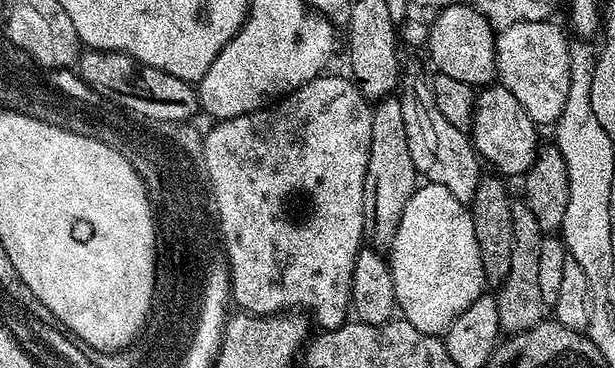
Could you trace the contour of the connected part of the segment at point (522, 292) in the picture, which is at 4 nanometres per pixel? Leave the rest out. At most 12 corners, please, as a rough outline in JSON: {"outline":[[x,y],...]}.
{"outline":[[524,201],[511,209],[511,269],[496,288],[502,332],[546,318],[543,233]]}

